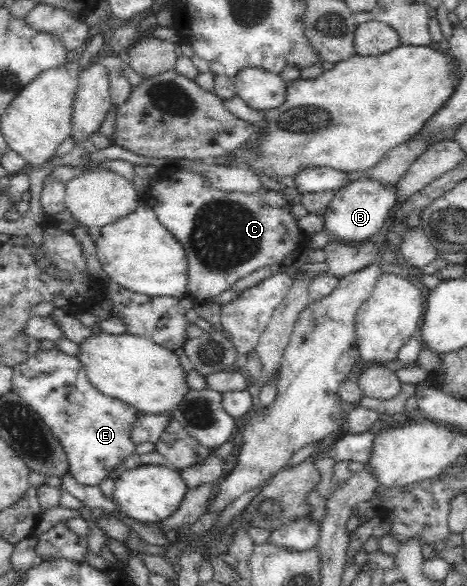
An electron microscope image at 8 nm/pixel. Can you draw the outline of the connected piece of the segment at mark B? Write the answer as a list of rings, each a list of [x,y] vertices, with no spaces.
[[[365,177],[349,182],[336,191],[323,214],[324,230],[333,233],[338,241],[361,243],[364,239],[377,239],[391,220],[390,209],[396,204],[396,185],[383,185]]]

